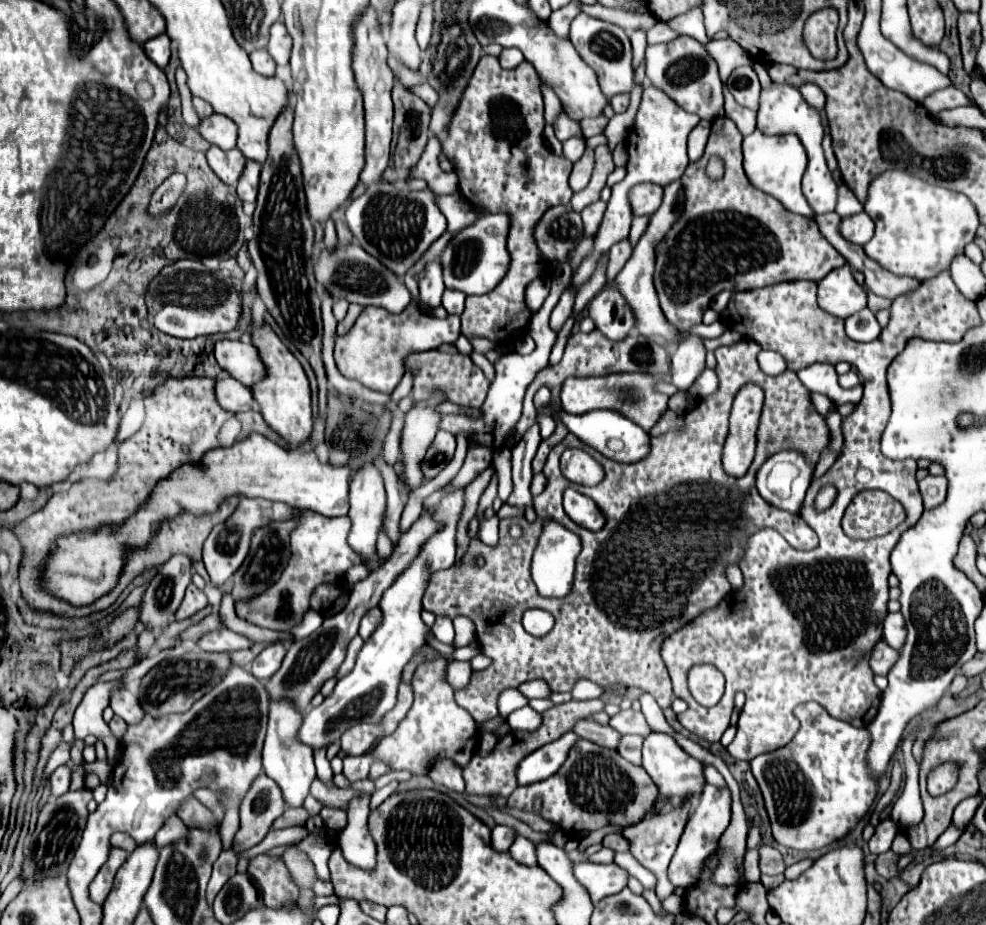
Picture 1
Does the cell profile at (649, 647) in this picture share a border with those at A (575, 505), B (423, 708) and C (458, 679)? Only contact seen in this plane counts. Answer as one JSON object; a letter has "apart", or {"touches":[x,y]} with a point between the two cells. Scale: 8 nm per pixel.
{"A":{"touches":[591,500]},"B":{"touches":[463,708]},"C":{"touches":[467,683]}}

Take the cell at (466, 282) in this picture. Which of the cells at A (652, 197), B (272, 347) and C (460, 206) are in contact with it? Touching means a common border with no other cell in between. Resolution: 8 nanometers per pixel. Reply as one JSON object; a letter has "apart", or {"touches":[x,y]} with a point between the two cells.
{"A":"apart","B":"apart","C":{"touches":[465,226]}}

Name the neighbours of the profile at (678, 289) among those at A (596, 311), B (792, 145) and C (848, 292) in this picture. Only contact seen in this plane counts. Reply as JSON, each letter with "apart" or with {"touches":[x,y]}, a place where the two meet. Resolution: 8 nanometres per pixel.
{"A":"apart","B":{"touches":[766,192]},"C":{"touches":[831,271]}}

